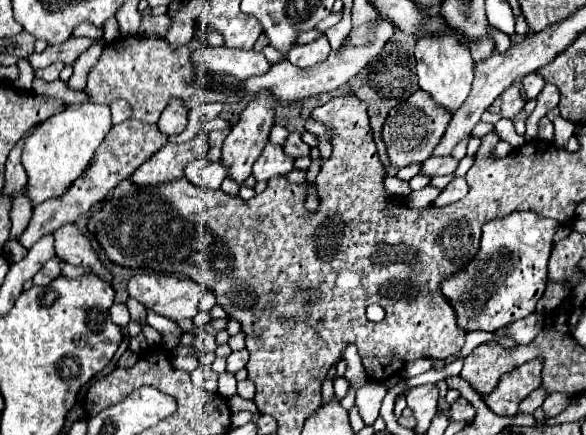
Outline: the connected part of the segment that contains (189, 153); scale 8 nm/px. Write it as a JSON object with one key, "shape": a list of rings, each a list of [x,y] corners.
{"shape":[[[206,134],[194,136],[188,144],[168,142],[160,152],[156,152],[140,168],[136,168],[136,172],[132,174],[132,180],[142,186],[178,180],[184,176],[184,168],[192,160],[206,156],[206,150],[208,150]]]}

